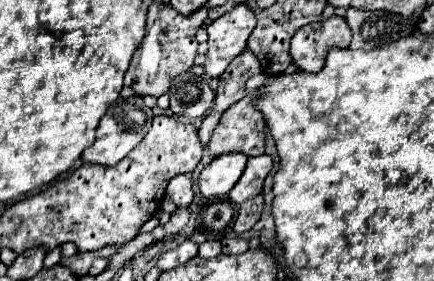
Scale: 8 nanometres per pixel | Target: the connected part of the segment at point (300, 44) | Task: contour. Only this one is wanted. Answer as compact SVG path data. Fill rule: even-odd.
M333 16L329 20L323 20L323 22L317 22L317 24L309 24L305 28L301 28L293 40L291 40L291 56L293 56L293 62L297 64L299 70L303 72L319 72L323 70L325 66L325 56L327 52L337 46L337 48L349 48L349 42L351 42L351 28L347 24L345 18L341 16Z

